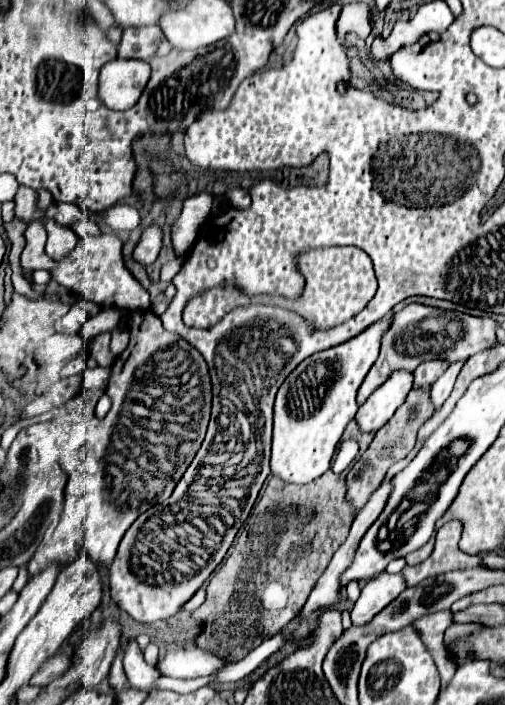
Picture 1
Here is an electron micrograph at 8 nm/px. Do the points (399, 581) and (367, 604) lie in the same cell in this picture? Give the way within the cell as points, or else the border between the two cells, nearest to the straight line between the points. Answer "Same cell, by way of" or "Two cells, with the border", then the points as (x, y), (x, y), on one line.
Same cell, by way of (381, 590)

